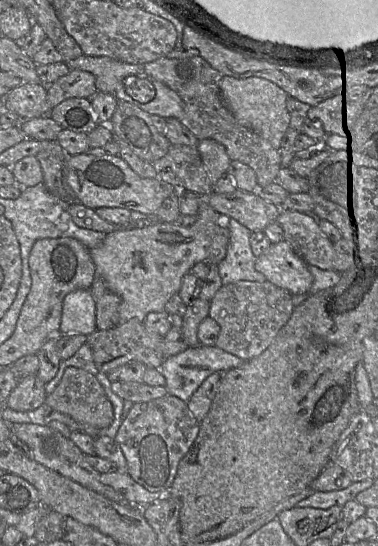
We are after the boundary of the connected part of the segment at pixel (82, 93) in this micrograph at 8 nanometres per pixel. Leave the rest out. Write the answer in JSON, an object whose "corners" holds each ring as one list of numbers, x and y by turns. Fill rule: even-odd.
{"corners":[[71,69,46,88,50,111,66,99,73,97,90,99,98,92,95,76,88,71,78,69]]}

